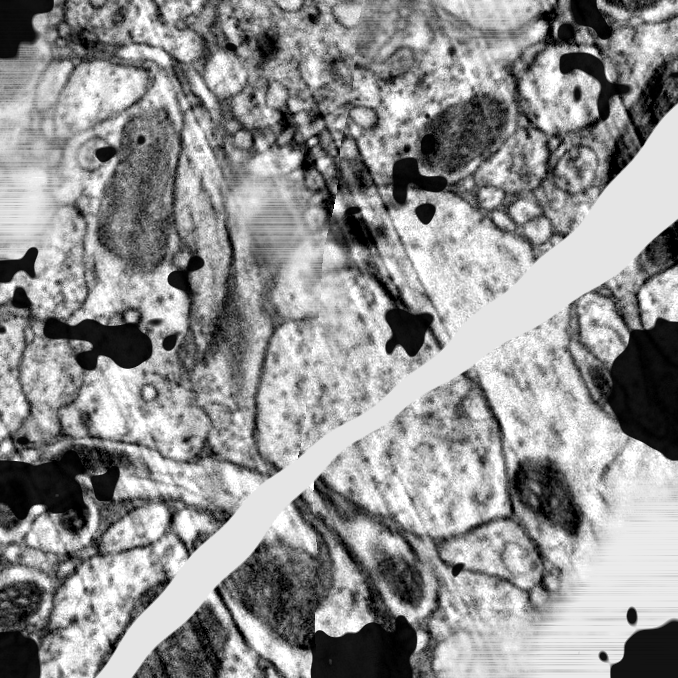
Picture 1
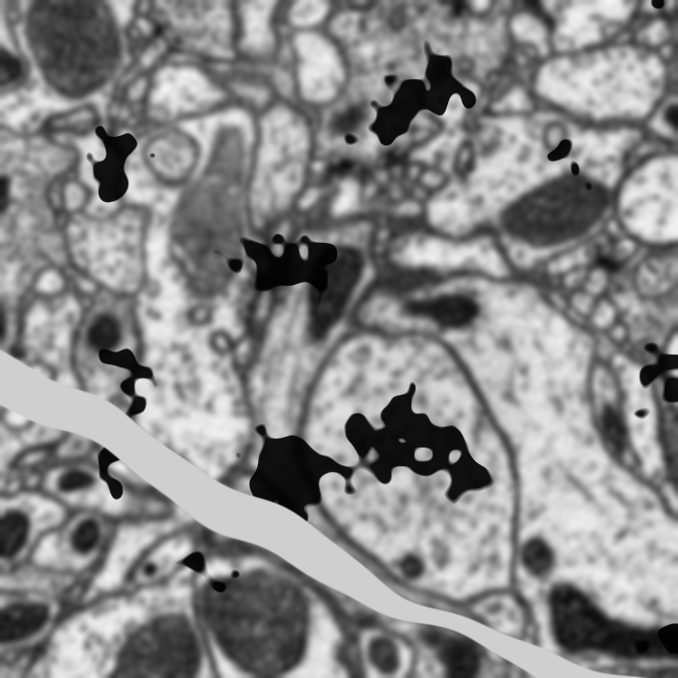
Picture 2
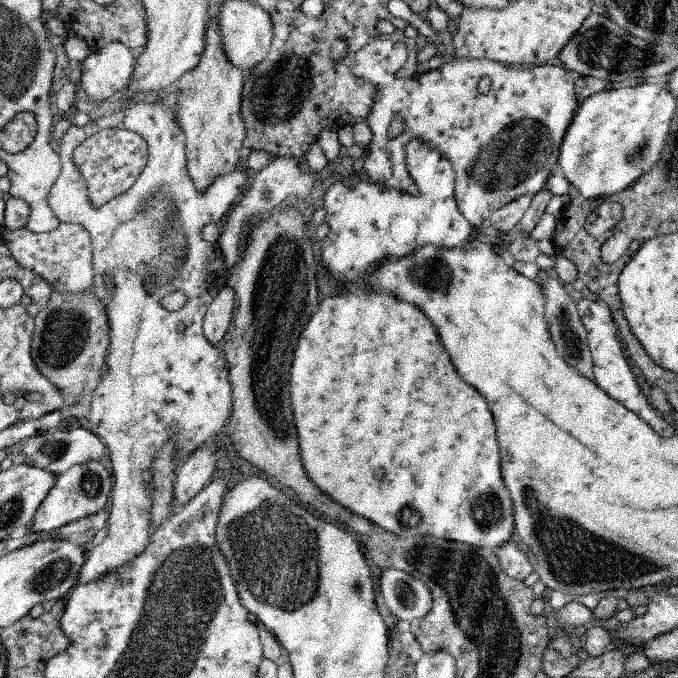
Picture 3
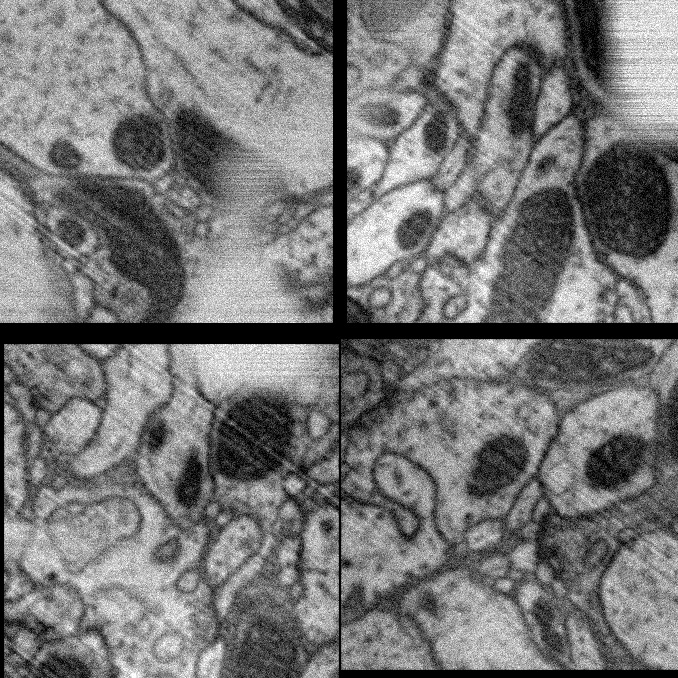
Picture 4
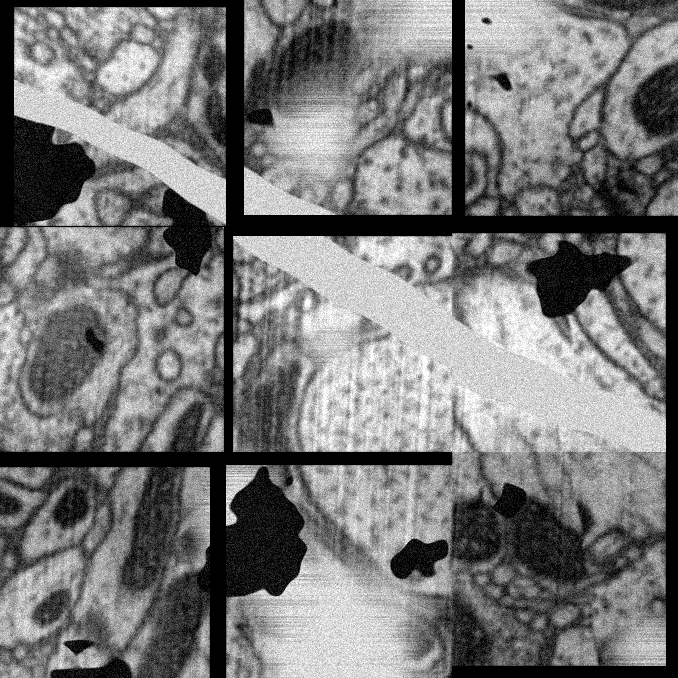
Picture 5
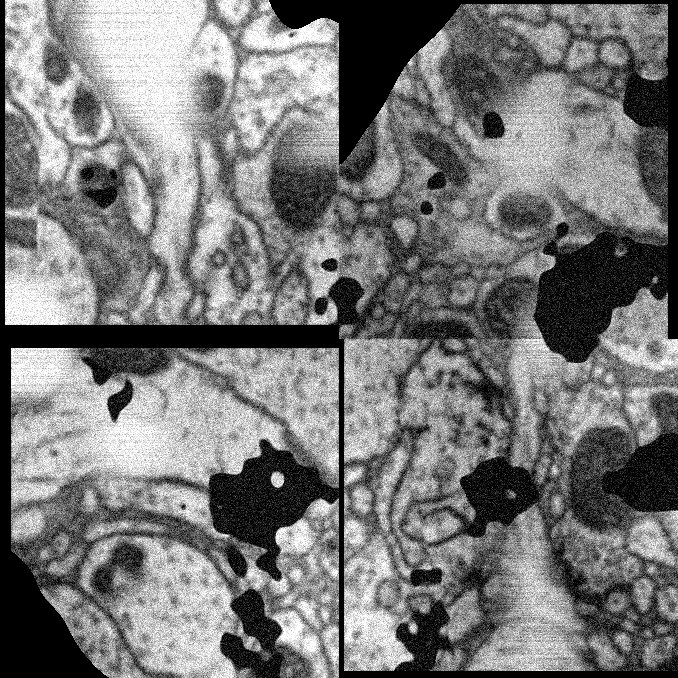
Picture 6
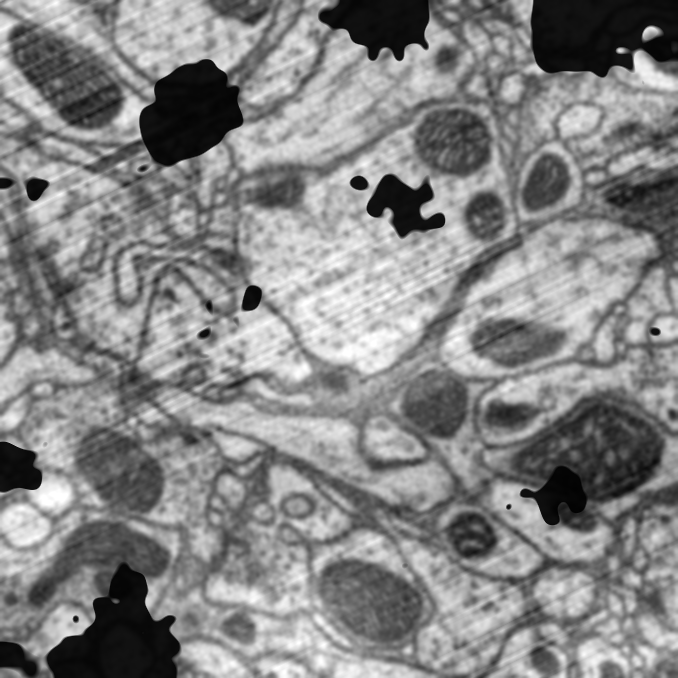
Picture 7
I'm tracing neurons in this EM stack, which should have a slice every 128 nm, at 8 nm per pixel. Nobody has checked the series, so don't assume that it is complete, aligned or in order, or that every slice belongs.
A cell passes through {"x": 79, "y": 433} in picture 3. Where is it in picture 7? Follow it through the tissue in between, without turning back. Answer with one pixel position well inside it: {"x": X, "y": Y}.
{"x": 526, "y": 655}

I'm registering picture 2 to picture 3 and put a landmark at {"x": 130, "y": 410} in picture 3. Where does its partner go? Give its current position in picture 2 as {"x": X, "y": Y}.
{"x": 157, "y": 416}

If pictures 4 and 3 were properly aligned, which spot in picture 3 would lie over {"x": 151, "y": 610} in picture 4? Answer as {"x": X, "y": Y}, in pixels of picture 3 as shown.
{"x": 168, "y": 253}

